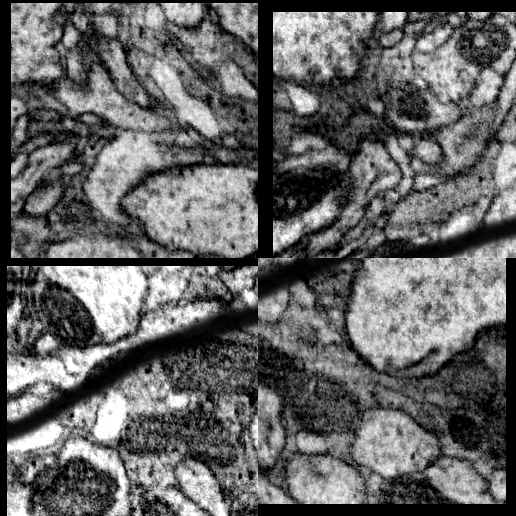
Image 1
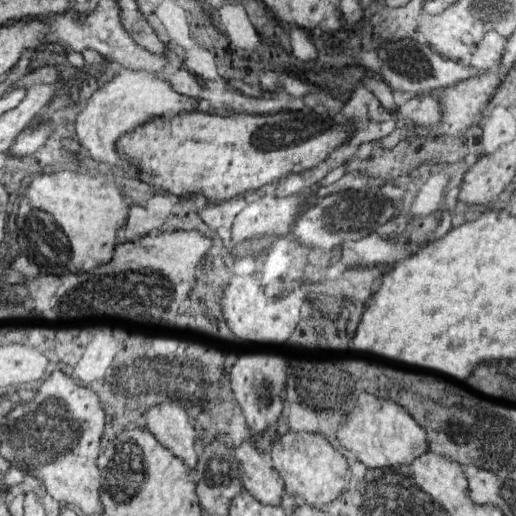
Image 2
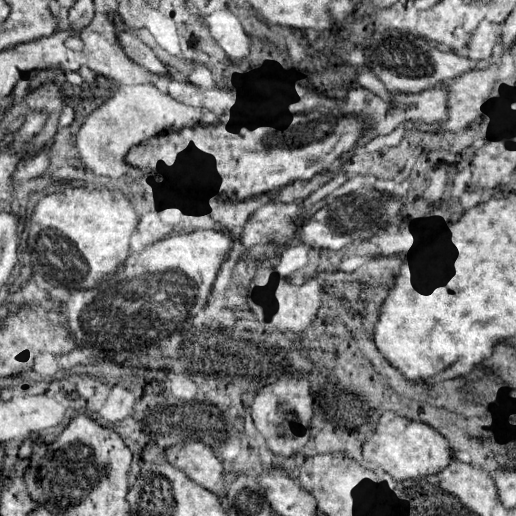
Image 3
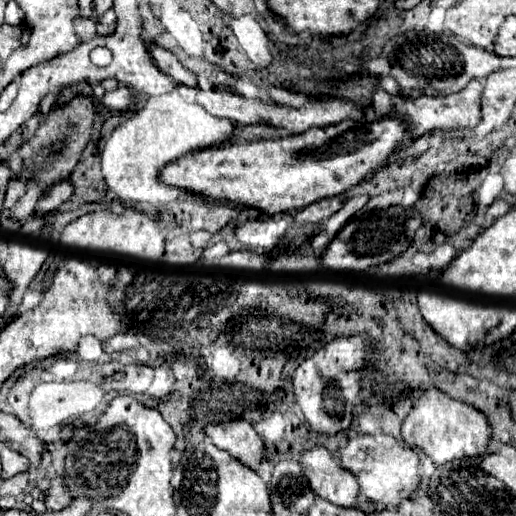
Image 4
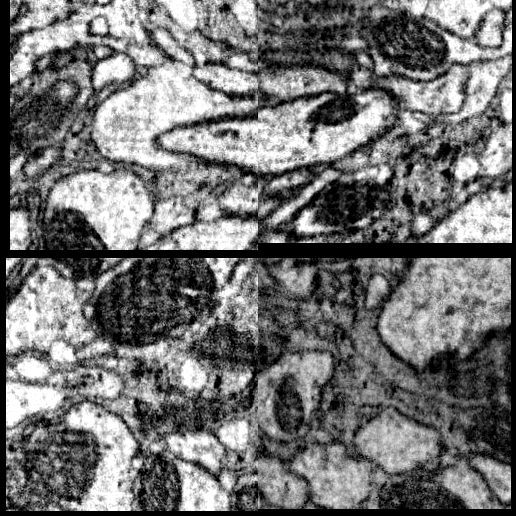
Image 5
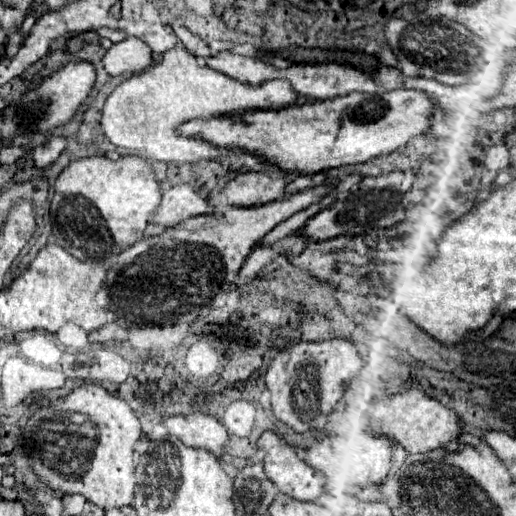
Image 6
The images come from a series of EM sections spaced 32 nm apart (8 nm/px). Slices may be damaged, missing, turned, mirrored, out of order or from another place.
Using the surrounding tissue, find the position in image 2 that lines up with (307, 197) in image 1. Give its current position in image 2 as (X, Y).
(293, 137)

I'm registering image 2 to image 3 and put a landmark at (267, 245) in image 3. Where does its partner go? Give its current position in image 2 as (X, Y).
(252, 247)

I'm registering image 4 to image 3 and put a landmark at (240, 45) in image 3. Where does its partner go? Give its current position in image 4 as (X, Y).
(265, 56)

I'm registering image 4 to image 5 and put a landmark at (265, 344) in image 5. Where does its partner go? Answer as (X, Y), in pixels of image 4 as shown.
(307, 326)

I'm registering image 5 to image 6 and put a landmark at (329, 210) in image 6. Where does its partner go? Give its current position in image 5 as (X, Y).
(305, 210)

